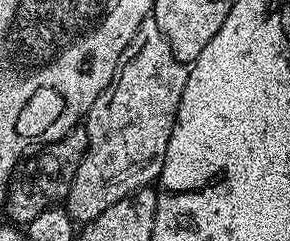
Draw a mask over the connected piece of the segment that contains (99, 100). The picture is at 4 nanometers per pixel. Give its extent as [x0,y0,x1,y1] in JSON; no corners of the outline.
[63,17,188,224]

